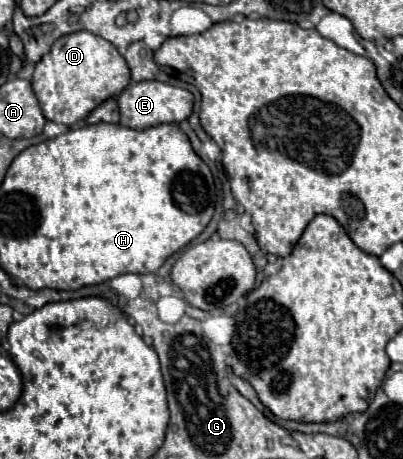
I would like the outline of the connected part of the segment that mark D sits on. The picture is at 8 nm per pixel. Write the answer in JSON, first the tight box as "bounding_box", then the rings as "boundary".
{"bounding_box":[31,31,131,127],"boundary":[[[77,31],[53,43],[51,51],[35,65],[31,83],[45,119],[71,127],[83,121],[103,101],[117,97],[131,83],[131,75],[127,61],[109,41],[89,31]]]}

